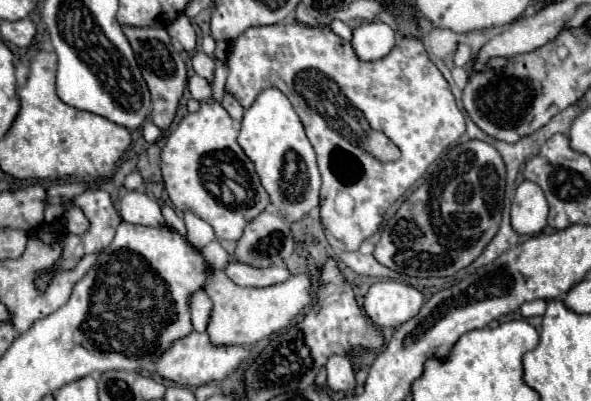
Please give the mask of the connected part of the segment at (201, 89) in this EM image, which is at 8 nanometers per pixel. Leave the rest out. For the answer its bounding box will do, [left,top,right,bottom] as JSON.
[187,76,213,102]

